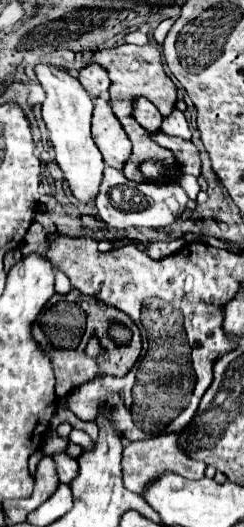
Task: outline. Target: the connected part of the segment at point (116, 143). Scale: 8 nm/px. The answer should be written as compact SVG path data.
M95 98L93 110L93 140L99 146L103 160L107 166L121 170L131 154L131 140L127 138L123 126L115 118L111 104L107 98Z

